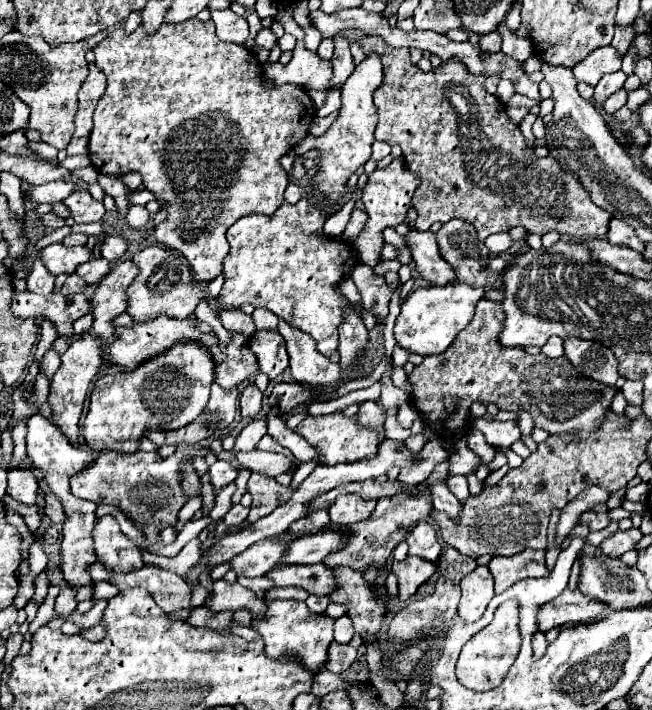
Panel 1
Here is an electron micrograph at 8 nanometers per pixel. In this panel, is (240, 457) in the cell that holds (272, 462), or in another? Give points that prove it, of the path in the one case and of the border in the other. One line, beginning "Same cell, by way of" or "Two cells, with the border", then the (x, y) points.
Same cell, by way of (256, 459)

